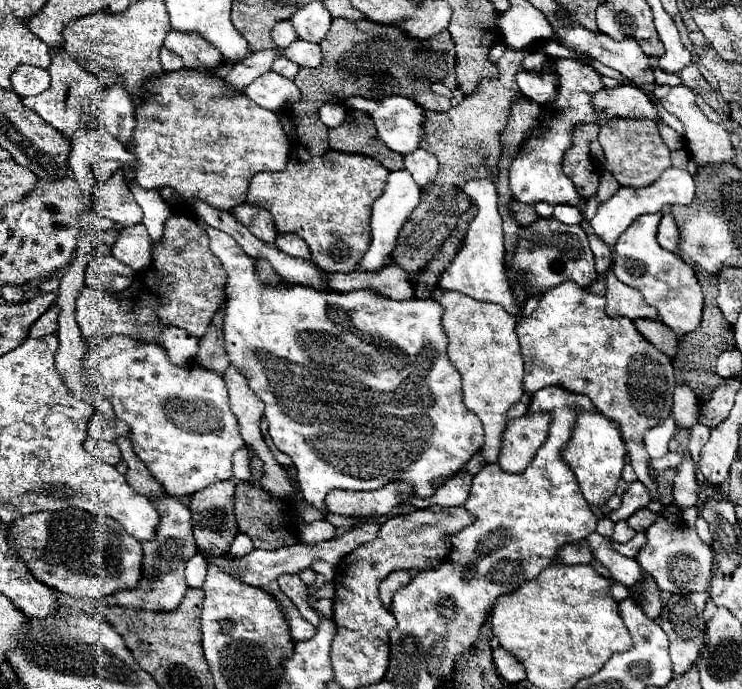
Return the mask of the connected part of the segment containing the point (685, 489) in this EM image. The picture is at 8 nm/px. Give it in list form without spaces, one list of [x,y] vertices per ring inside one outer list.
[[[685,457],[677,467],[677,473],[673,479],[673,497],[679,509],[689,509],[699,499],[699,481],[695,471],[697,469],[689,457]]]

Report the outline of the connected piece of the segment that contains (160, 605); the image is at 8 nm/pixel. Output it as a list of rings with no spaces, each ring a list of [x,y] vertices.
[[[161,495],[153,501],[155,509],[161,515],[159,531],[153,541],[143,543],[143,579],[137,589],[131,591],[119,591],[109,597],[109,603],[121,605],[121,607],[133,607],[133,609],[151,609],[151,611],[171,611],[179,605],[187,591],[185,580],[185,561],[198,553],[191,525],[191,511],[179,503],[171,495]]]

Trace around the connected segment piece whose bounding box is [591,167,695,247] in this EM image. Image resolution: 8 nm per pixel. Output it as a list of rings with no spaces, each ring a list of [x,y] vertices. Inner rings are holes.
[[[669,167],[661,173],[661,177],[651,187],[641,187],[641,189],[621,187],[609,201],[599,205],[595,217],[591,219],[591,229],[603,243],[613,247],[619,235],[631,225],[631,221],[635,221],[635,217],[645,215],[645,213],[657,213],[665,205],[677,205],[677,203],[689,205],[693,201],[693,195],[695,195],[695,185],[693,185],[693,177],[689,175],[689,171],[679,169],[679,167]]]

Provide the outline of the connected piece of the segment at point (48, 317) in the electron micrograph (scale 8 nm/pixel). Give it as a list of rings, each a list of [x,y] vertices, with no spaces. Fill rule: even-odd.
[[[53,305],[49,307],[29,329],[29,337],[43,337],[43,335],[51,335],[57,331],[57,315],[59,309]]]

